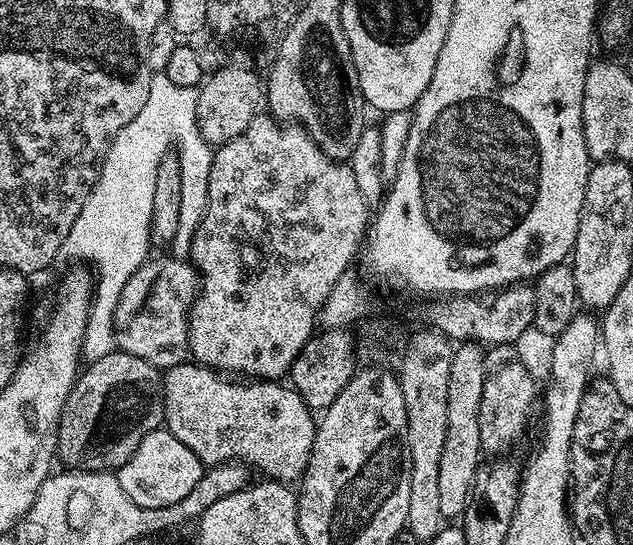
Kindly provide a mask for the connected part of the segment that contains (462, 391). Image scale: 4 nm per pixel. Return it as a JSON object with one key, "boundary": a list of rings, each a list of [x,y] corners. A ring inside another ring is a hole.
{"boundary":[[[465,340],[452,353],[447,393],[447,434],[439,461],[440,509],[442,519],[445,520],[457,520],[464,515],[465,507],[470,505],[477,471],[482,465],[481,458],[483,459],[479,432],[479,400],[483,398],[486,351],[476,341]]]}

